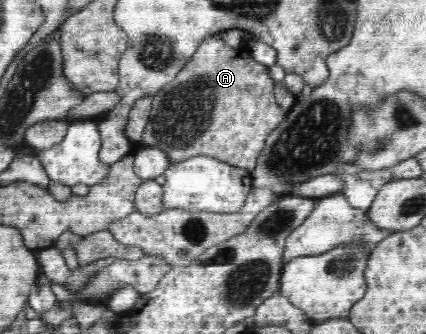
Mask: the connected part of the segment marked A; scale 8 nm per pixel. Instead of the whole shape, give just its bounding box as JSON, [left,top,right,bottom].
[141,31,286,172]

